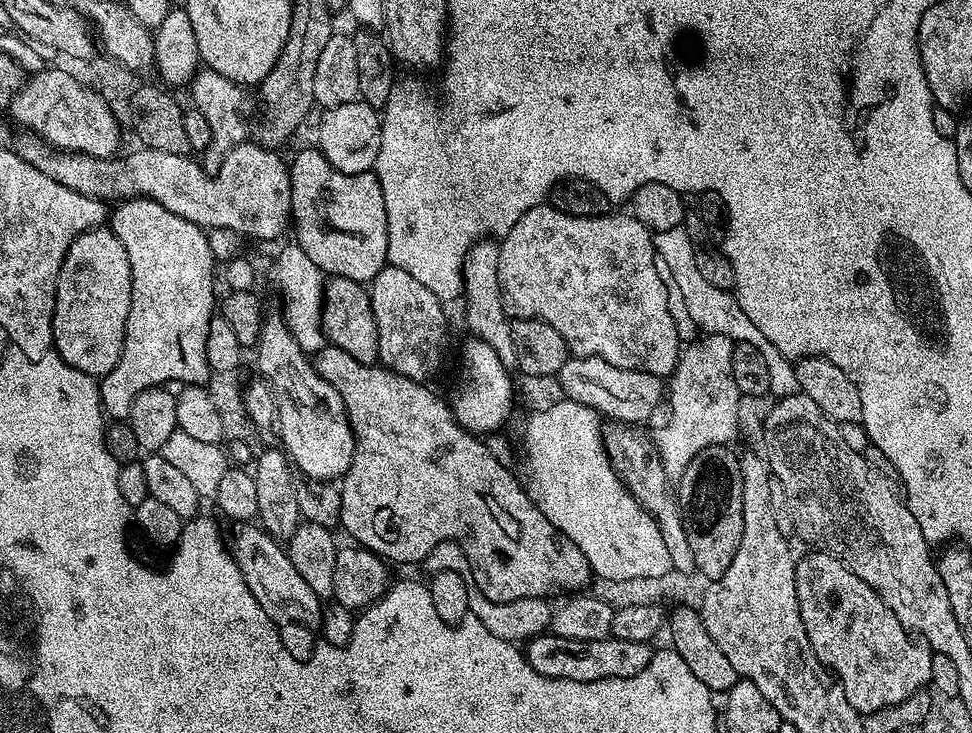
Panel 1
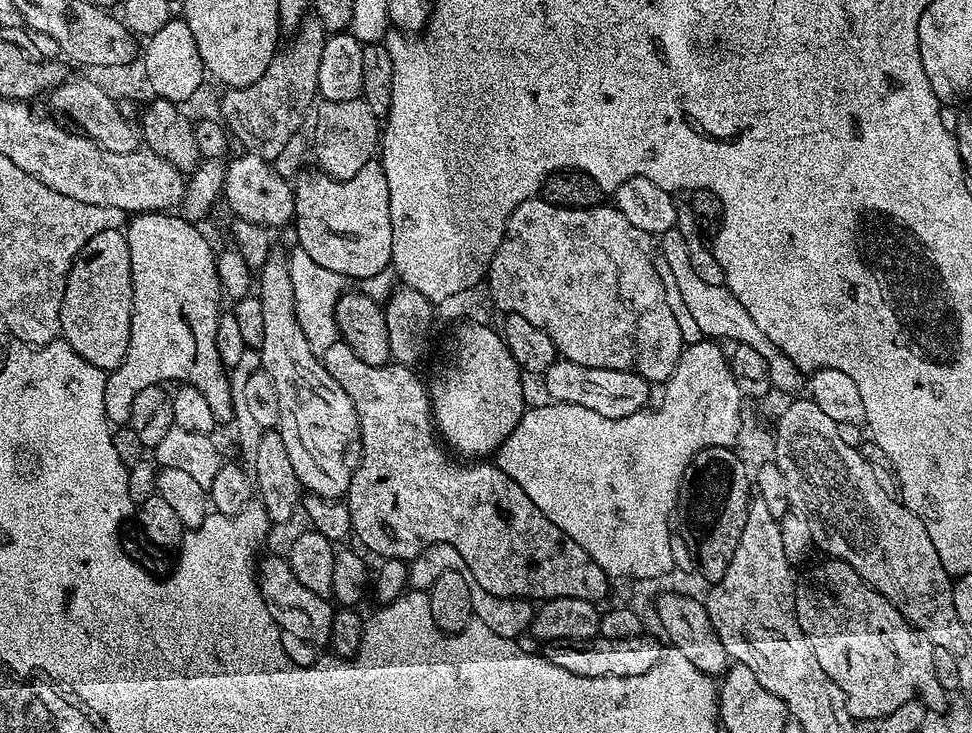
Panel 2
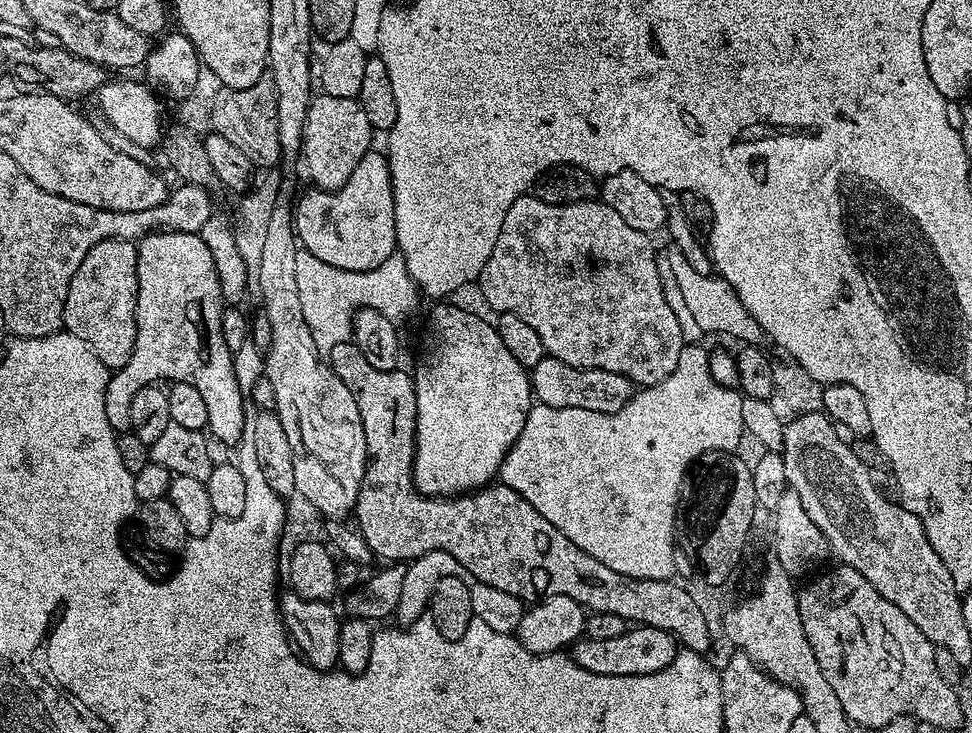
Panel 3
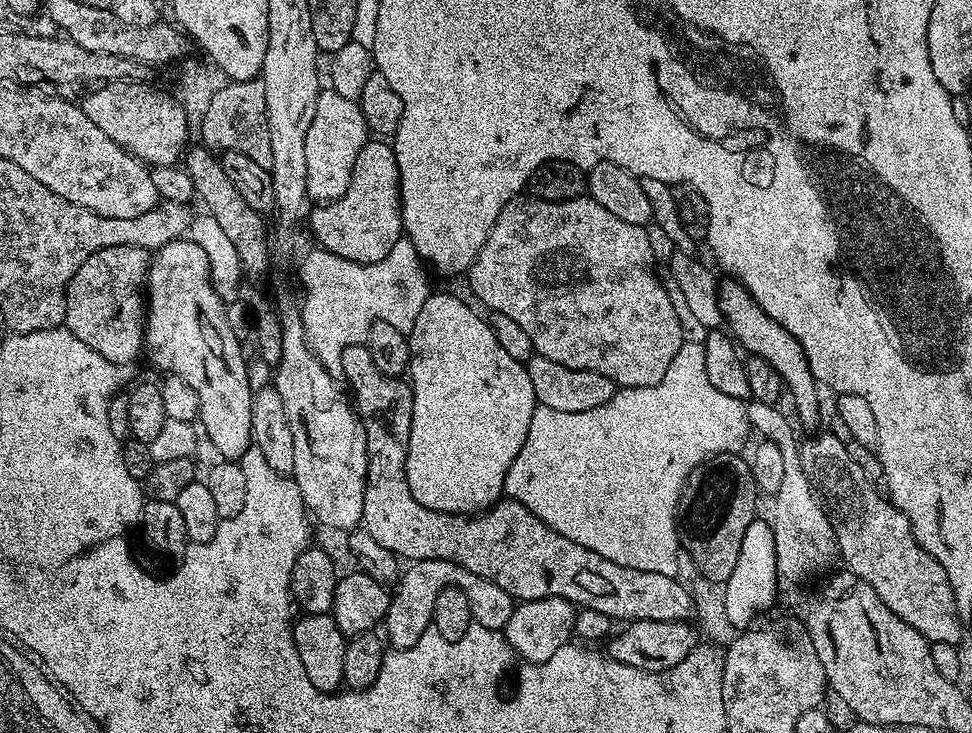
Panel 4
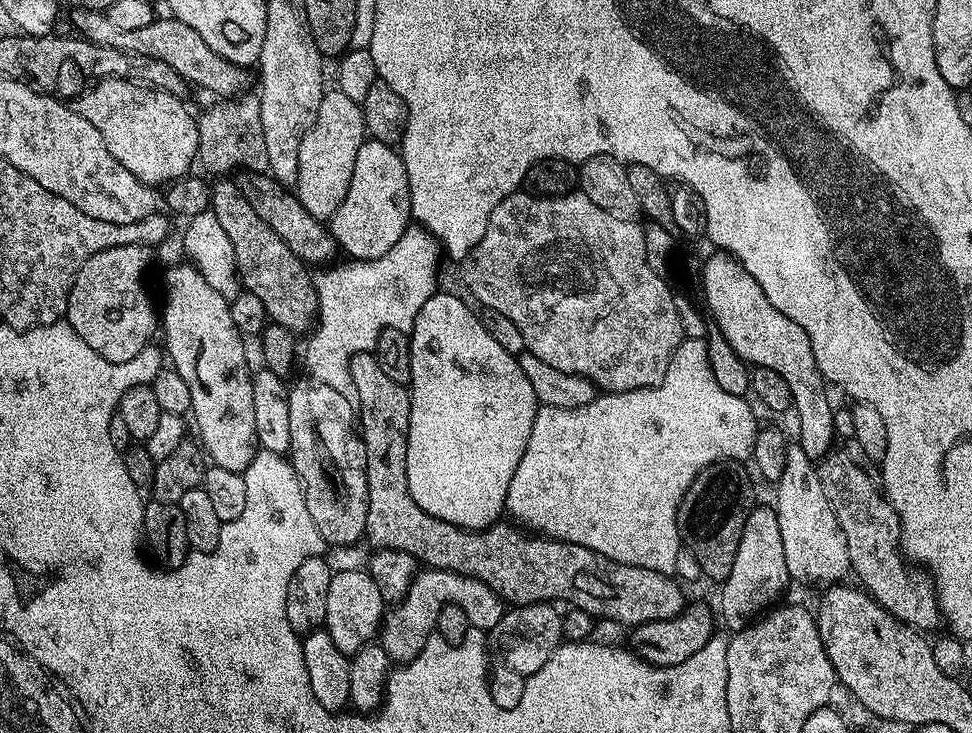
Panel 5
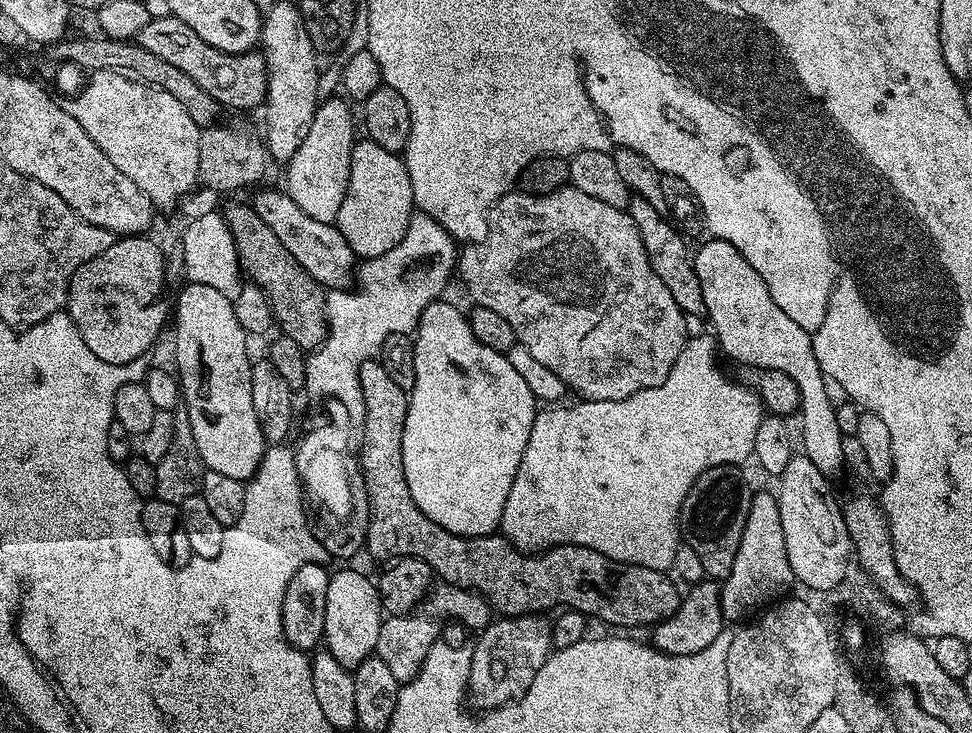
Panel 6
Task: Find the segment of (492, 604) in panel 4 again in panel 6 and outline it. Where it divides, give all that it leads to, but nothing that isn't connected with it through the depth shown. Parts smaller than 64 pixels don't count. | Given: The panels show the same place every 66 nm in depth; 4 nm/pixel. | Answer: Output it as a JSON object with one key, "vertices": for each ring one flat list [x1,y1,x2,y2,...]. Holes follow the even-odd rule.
{"vertices":[[437,583,405,616,388,616,380,628,375,655,386,662,390,674,398,682,413,680,427,658,428,651,437,647,443,628,449,621,456,621,468,630,483,630,492,623,494,610,488,601,471,588,459,588,456,584]]}

